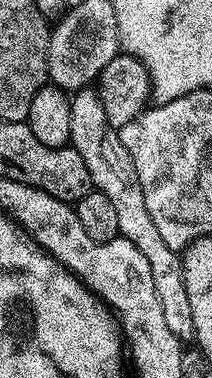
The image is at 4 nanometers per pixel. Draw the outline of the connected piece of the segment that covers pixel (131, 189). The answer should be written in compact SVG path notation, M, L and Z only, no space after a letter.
M95 89L75 91L71 95L69 108L72 149L78 152L78 156L82 156L86 172L90 172L93 187L112 201L118 215L120 237L130 240L130 244L134 244L150 263L150 276L154 276L154 292L158 292L158 301L162 303L166 324L174 332L174 336L182 340L191 339L194 335L194 316L190 312L190 296L186 296L181 255L172 250L166 240L162 240L158 227L150 217L146 208L146 196L142 196L142 184L138 184L138 172L134 172L134 160L130 160L126 144L122 144L119 129L112 126L110 120L106 120L106 112L102 112L102 102L98 100Z

